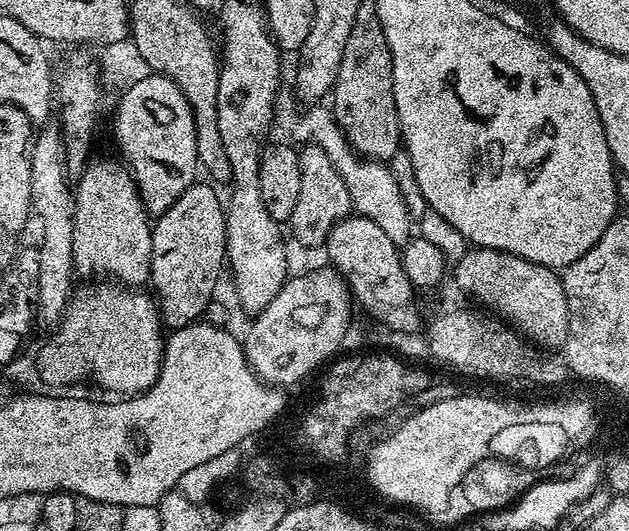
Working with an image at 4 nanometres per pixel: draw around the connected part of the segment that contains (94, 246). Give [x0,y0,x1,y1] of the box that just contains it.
[72,158,152,285]

